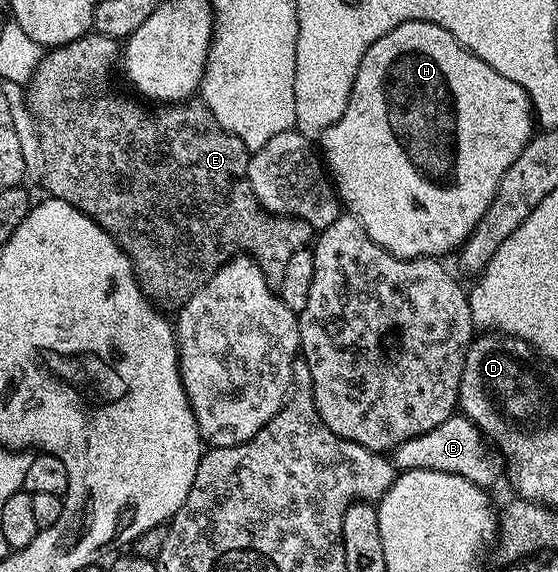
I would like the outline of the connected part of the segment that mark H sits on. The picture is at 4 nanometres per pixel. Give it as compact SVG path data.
M406 22L381 36L381 40L374 42L369 52L365 52L361 68L357 68L357 76L353 80L345 116L341 116L337 124L333 124L324 132L321 139L323 145L321 154L325 159L329 177L346 209L363 225L365 232L369 232L369 236L377 245L398 258L438 259L443 256L439 254L447 254L450 250L458 251L481 220L481 216L485 216L485 208L489 208L501 184L501 176L531 141L533 137L531 126L533 127L531 98L525 92L525 88L521 88L521 84L513 84L513 80L489 68L485 60L481 60L471 50L466 50L452 34L445 32L445 28L432 22Z

